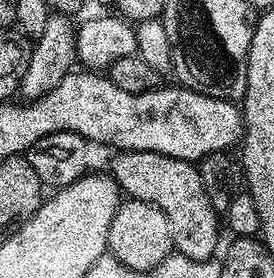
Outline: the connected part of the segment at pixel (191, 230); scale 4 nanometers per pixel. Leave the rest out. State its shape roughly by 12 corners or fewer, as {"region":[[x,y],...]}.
{"region":[[140,150],[114,156],[127,198],[165,212],[172,247],[212,261],[221,218],[198,165]]}

